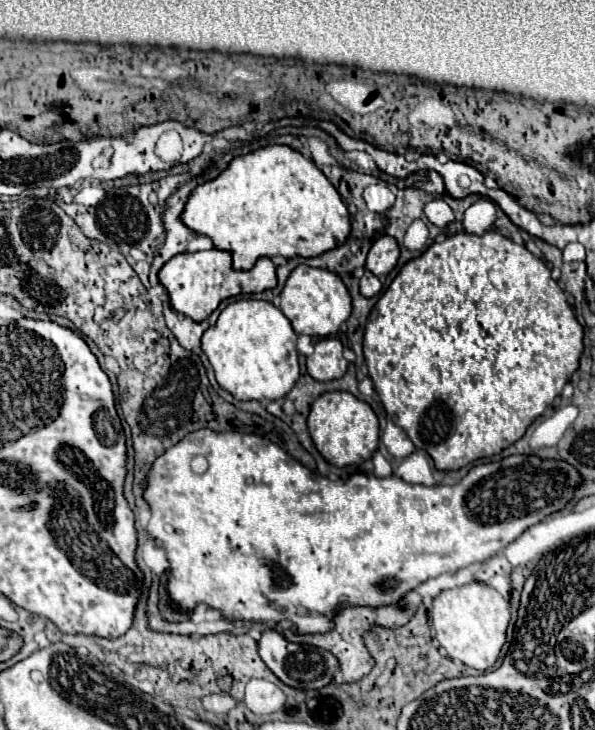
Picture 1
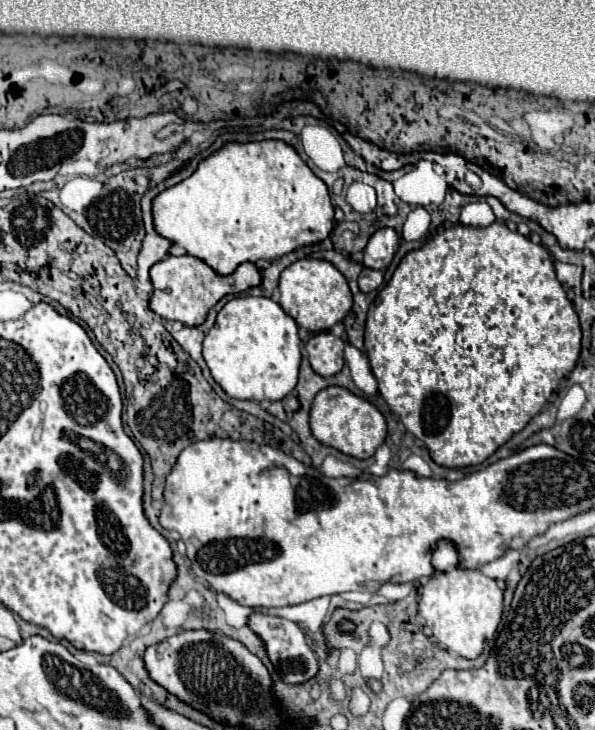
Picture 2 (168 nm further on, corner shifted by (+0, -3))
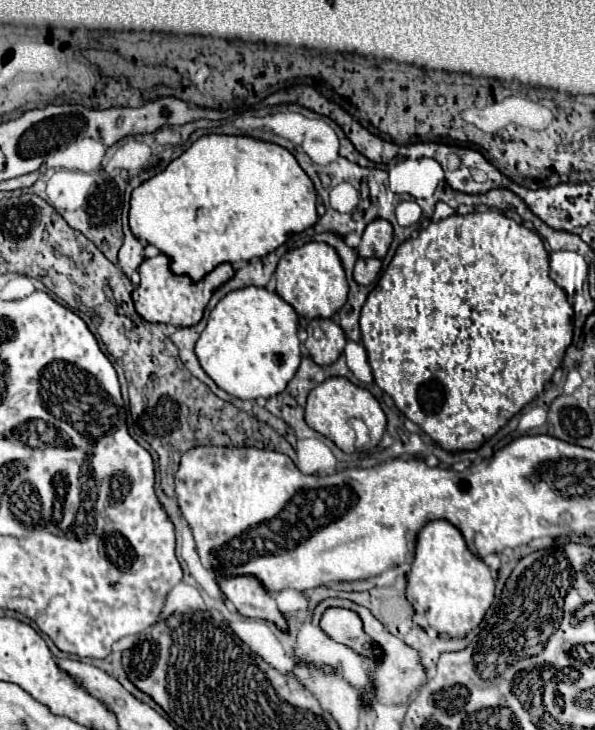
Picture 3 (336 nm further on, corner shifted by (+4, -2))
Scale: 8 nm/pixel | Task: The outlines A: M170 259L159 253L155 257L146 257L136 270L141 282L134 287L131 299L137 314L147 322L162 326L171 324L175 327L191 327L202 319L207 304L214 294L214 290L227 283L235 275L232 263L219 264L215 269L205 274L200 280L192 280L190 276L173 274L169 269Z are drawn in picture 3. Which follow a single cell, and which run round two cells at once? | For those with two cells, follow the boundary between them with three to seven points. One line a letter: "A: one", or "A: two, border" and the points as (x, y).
A: one

